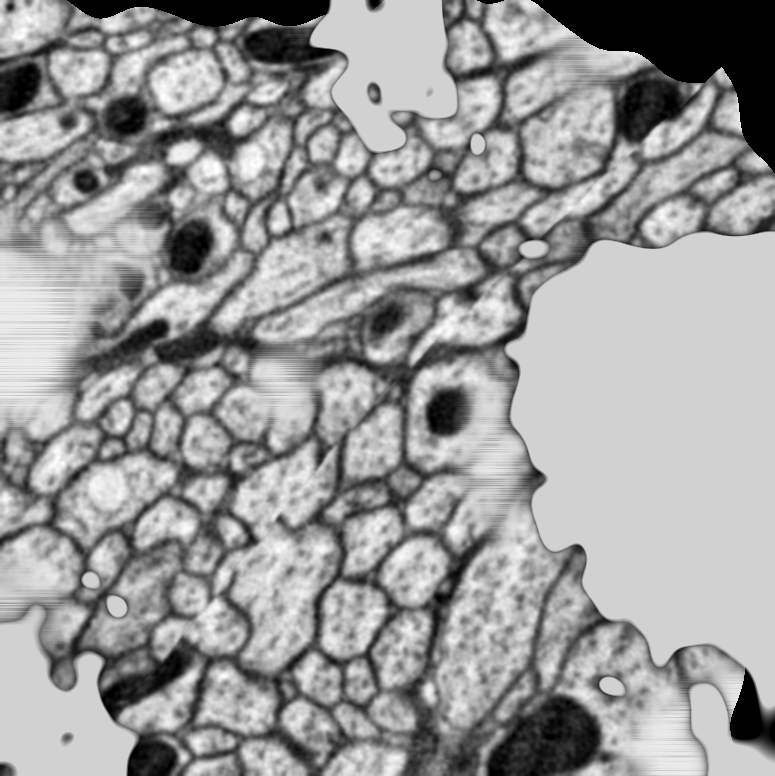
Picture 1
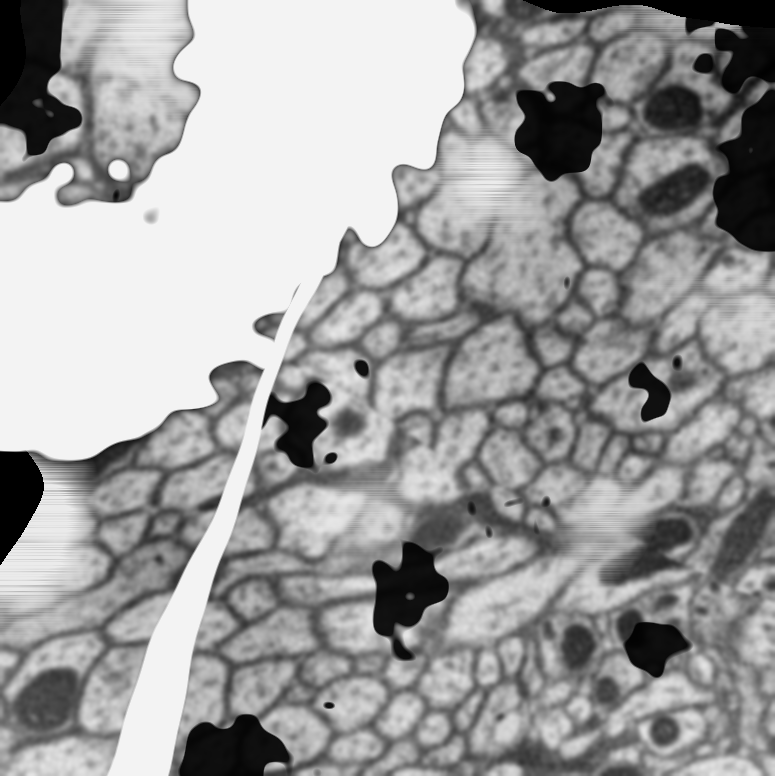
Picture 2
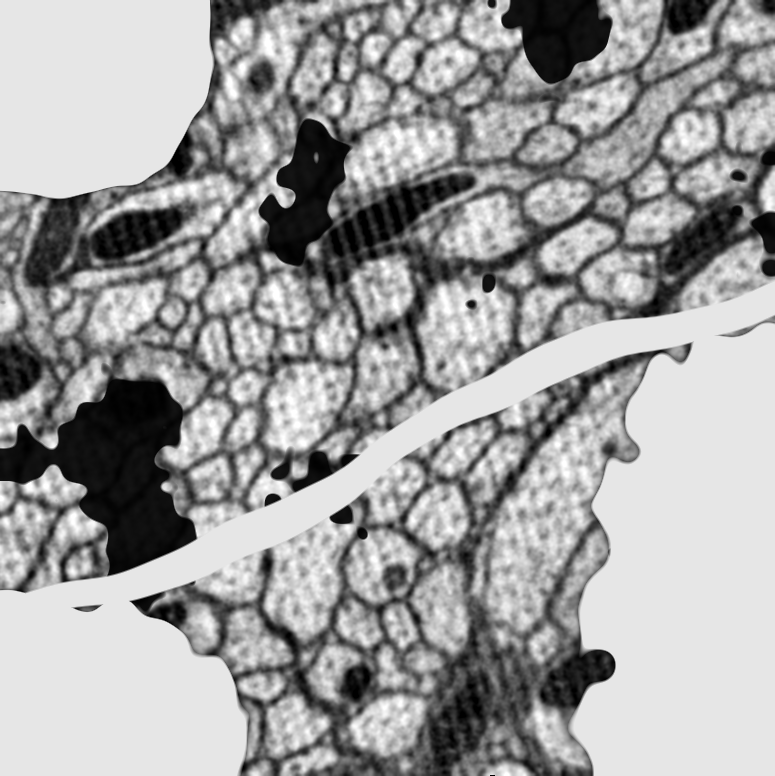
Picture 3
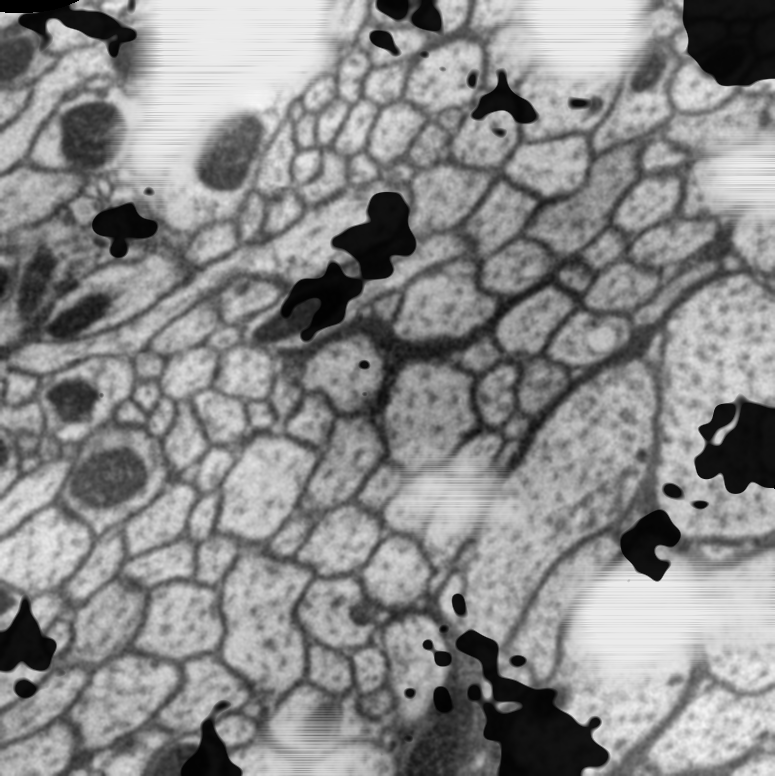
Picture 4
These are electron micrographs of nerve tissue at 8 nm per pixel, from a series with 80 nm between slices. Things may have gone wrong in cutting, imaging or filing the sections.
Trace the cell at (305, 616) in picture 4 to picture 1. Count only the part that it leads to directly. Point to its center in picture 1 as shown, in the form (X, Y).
(350, 614)

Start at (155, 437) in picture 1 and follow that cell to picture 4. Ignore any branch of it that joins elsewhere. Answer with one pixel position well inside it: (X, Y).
(185, 444)

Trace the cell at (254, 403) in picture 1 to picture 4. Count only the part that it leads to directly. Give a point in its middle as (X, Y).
(244, 372)

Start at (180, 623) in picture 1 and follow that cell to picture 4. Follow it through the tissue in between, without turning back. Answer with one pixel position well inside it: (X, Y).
(183, 620)

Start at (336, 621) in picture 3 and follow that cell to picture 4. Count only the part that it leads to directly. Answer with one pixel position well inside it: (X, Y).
(331, 671)

